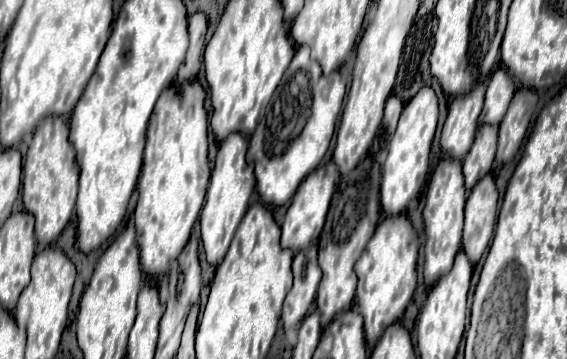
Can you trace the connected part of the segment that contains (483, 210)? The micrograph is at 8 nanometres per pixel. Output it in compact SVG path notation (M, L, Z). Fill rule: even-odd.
M488 174L476 188L472 188L466 200L466 220L462 250L468 254L472 264L478 264L482 254L488 250L498 220L498 190L494 178Z

